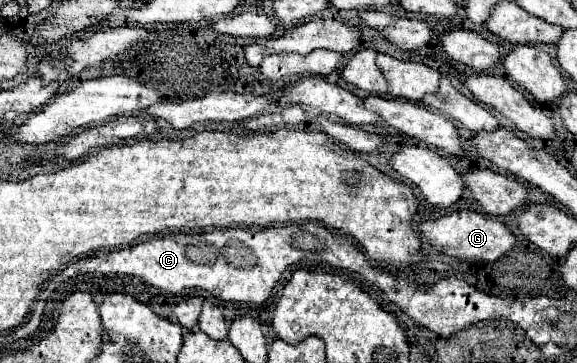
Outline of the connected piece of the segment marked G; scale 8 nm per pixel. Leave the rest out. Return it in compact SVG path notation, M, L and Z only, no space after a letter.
M459 210L449 216L443 216L439 220L423 222L421 232L425 234L427 242L435 250L441 250L449 256L457 256L457 258L469 260L469 262L495 262L495 260L503 258L517 242L515 234L501 220L485 218L483 214L479 214L475 210Z

